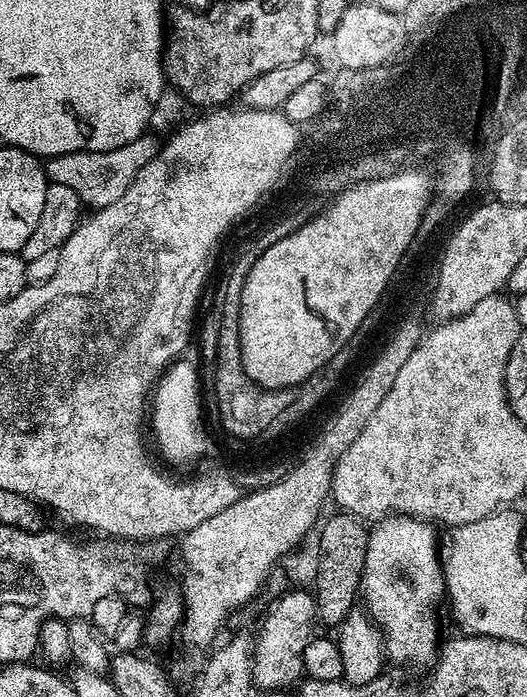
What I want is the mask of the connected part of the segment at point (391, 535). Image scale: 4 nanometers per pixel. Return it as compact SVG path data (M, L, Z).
M395 514L377 519L373 524L376 525L371 525L368 532L365 566L359 586L363 607L376 621L383 635L389 661L417 660L418 663L427 665L438 652L435 604L439 602L440 596L442 600L446 592L444 570L438 555L438 540L436 544L437 529L427 520L415 520L413 516Z

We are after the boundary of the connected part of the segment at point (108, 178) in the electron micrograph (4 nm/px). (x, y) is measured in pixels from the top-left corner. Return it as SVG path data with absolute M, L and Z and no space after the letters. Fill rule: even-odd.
M145 132L134 142L110 151L74 151L68 155L49 157L45 161L45 176L50 182L70 186L78 195L81 203L99 210L122 198L126 190L133 184L134 178L142 166L157 155L160 140Z

